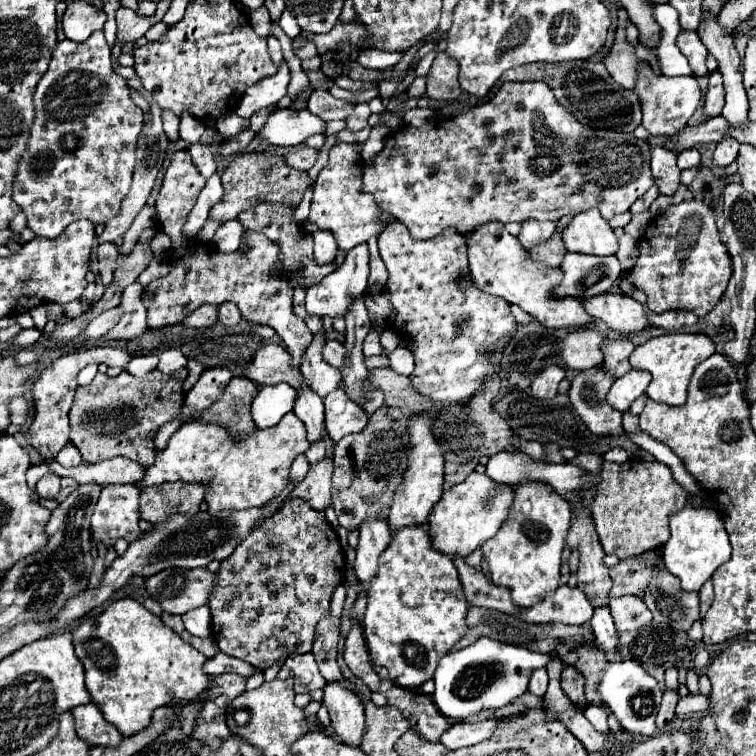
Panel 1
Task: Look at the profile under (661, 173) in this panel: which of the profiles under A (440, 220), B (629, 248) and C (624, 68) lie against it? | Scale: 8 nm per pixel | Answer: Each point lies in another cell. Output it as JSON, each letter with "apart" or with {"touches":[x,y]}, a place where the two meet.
{"A":{"touches":[650,167]},"B":"apart","C":"apart"}

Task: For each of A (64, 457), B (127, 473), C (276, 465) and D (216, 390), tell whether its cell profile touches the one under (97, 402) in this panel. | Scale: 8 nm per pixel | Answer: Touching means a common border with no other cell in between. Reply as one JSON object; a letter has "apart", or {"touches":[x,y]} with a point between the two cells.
{"A":{"touches":[78,451]},"B":{"touches":[116,456]},"C":{"touches":[153,460]},"D":{"touches":[184,405]}}

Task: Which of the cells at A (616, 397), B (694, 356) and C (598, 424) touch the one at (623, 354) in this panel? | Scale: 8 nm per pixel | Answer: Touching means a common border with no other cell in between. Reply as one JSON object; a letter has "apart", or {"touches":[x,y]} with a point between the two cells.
{"A":{"touches":[624,374]},"B":{"touches":[630,356]},"C":{"touches":[609,371]}}

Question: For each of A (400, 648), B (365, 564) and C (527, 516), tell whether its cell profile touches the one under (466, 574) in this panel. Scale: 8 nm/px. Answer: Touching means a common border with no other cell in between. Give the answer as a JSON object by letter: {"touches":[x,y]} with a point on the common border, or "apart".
{"A":{"touches":[460,582]},"B":"apart","C":{"touches":[503,587]}}

